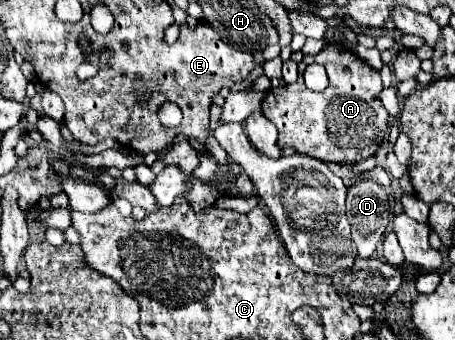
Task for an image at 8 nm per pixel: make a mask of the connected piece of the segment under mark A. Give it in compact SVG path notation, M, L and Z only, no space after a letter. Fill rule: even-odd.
M328 44L320 54L304 56L298 64L298 80L294 84L266 90L262 112L278 128L280 148L294 148L324 162L356 164L374 156L386 136L390 116L380 102L382 88L378 70L350 50ZM312 62L320 62L328 72L330 84L324 92L312 92L304 84L302 74Z

